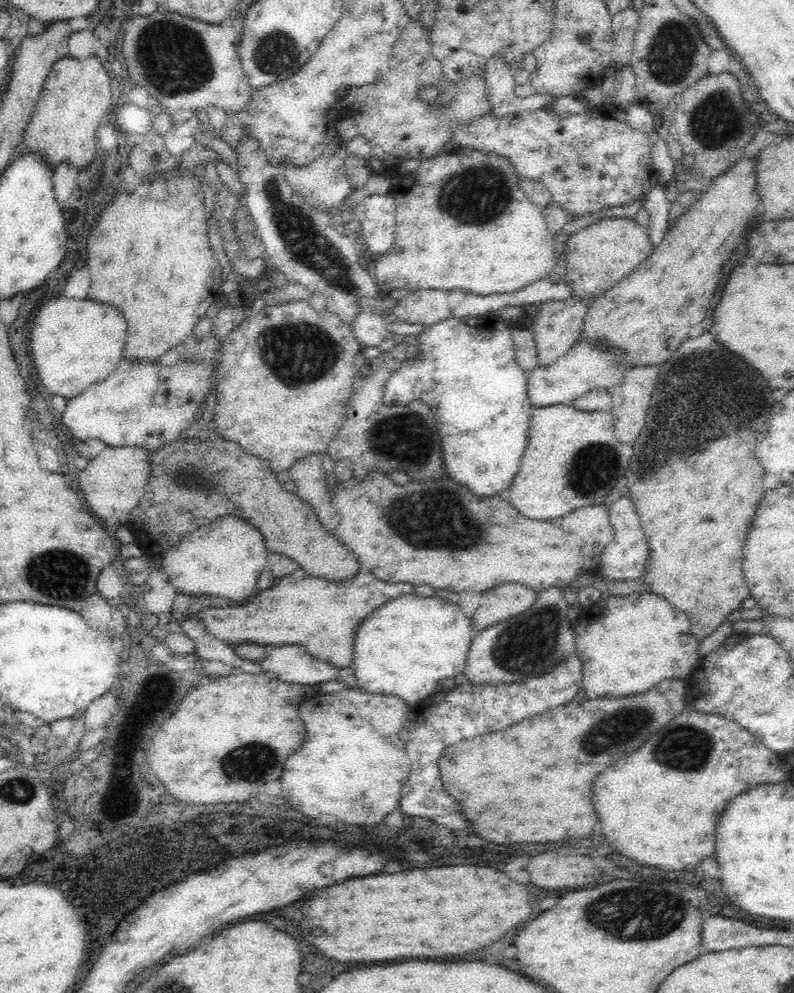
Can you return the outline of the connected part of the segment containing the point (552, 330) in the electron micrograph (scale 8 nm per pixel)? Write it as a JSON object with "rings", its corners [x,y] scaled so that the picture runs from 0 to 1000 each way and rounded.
{"rings":[[[727,298],[715,302],[685,303],[679,305],[678,320],[673,320],[671,332],[674,336],[675,350],[680,370],[689,370],[708,361],[727,344],[732,338],[739,305]]]}

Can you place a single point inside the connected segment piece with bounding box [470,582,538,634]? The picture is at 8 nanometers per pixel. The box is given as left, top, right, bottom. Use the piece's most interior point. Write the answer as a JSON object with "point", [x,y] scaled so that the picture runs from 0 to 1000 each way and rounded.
{"point":[627,607]}

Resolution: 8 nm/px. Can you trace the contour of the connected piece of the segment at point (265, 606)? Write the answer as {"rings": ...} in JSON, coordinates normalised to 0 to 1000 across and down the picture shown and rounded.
{"rings":[[[373,573],[368,578],[346,581],[340,592],[324,595],[320,606],[295,608],[282,612],[261,612],[253,614],[248,621],[261,632],[261,635],[281,645],[290,651],[305,649],[305,647],[322,647],[322,649],[343,649],[355,651],[358,649],[379,649],[401,665],[412,667],[424,674],[442,672],[446,659],[446,637],[453,627],[490,604],[506,599],[521,597],[523,590],[513,586],[492,587],[474,582],[467,576],[448,576],[446,580],[436,584],[416,584],[388,578],[383,573]]]}

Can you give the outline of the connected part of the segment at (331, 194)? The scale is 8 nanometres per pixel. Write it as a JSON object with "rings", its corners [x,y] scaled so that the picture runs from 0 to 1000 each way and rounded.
{"rings":[[[436,141],[433,146],[427,146],[426,148],[417,149],[421,151],[421,155],[406,154],[398,161],[390,163],[385,167],[370,167],[369,165],[363,165],[361,163],[355,163],[351,167],[359,177],[359,180],[365,184],[365,187],[380,199],[385,199],[398,211],[403,213],[416,213],[418,207],[428,205],[436,195],[443,193],[443,187],[441,187],[441,182],[437,180],[436,175],[437,169],[435,162],[429,160],[428,152],[433,154],[436,151],[436,146],[440,141]]]}

